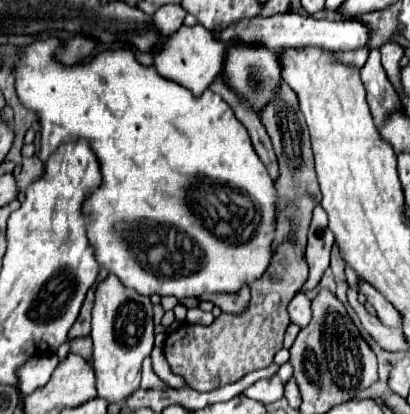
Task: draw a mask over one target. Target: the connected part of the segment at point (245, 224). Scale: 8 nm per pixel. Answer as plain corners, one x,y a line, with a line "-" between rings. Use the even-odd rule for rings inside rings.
48,39
48,41
36,41
28,47
22,49
22,55
20,55
20,63
16,67
16,91
18,91
18,97
22,101
24,107
32,109
38,113
40,117
40,125
42,125
42,149
38,153
38,159
40,161
46,161
50,157
52,151
56,151
58,145
66,143
66,141
86,141
94,153
98,155
98,161
100,161
100,169
102,169
102,177
104,177
104,183
86,199
86,205
84,205
84,211
90,215
90,223
88,223
88,239
90,243
94,245
96,249
96,259
100,263
100,267
108,269
110,273
114,273
124,285
128,285
130,289
136,289
140,295
172,295
176,299
184,299
184,297
198,297
202,293
238,293
244,285
252,285
252,281
260,279
270,261
272,261
272,255
274,255
274,237
276,237
276,187
274,187
274,181
270,179
264,163
260,161
260,157
256,155
252,143
250,143
250,135
246,131
246,127
234,117
234,111
232,107
216,93
212,91
204,91
200,97
194,97
188,89
184,89
182,85
174,83
174,81
168,81
164,77
160,77
156,73
154,67
144,67
140,65
136,59
134,59
134,53
130,49
116,49
116,51
110,51
110,49
104,49
102,53
96,55
94,61
90,63
84,63
84,65
72,65
72,67
66,67
66,65
60,65
58,61
54,61
54,51
56,47
60,47
60,41
58,39
-
174,225
178,227
180,231
188,233
200,247
200,271
198,273
192,273
188,277
178,277
178,279
158,279
154,275
150,275
148,271
144,271
140,267
140,263
132,257
132,253
128,251
129,245
129,231
140,229
151,229
156,226

